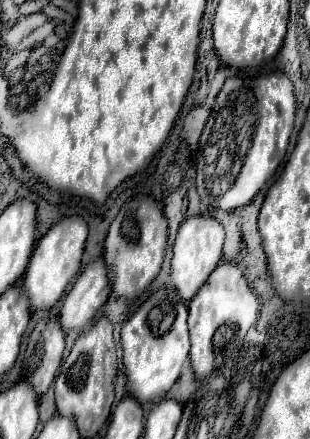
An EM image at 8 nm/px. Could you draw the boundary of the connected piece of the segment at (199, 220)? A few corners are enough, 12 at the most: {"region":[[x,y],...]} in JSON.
{"region":[[210,216],[180,224],[172,282],[190,302],[222,258]]}

